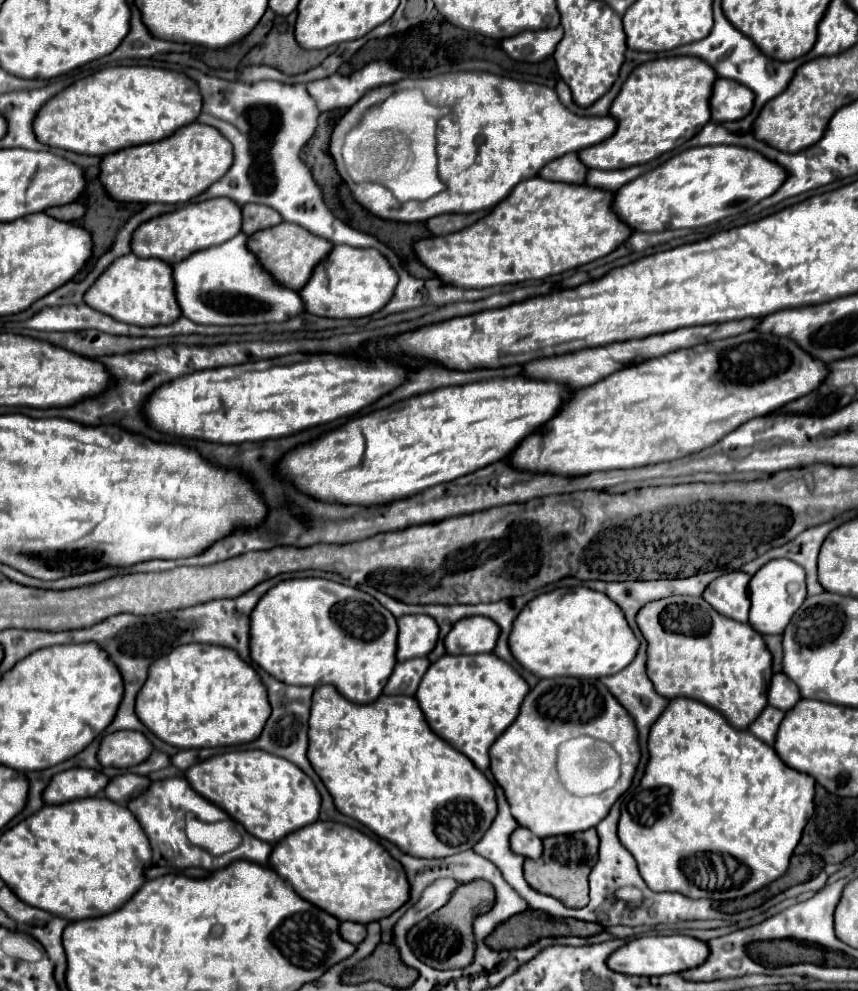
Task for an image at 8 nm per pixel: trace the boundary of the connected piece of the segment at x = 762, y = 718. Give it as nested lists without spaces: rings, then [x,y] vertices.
[[[765,706],[765,710],[757,716],[757,720],[749,726],[749,732],[759,736],[763,742],[767,744],[773,744],[775,740],[775,734],[777,734],[777,728],[783,720],[785,712],[781,712],[779,708],[773,708],[773,706]]]

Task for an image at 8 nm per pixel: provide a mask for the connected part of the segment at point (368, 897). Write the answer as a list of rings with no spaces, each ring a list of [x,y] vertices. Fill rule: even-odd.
[[[313,822],[287,834],[273,846],[269,866],[307,902],[337,920],[369,924],[401,908],[409,898],[403,866],[367,834],[339,824]]]

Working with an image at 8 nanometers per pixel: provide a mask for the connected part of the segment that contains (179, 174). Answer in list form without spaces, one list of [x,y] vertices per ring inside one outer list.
[[[191,122],[171,136],[143,146],[129,146],[101,158],[99,180],[107,194],[119,202],[183,204],[219,180],[231,166],[233,148],[215,128]]]

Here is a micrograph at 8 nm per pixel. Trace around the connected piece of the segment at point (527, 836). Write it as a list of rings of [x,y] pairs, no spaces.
[[[521,826],[511,834],[509,844],[515,854],[525,858],[539,858],[543,852],[541,840],[533,832],[527,832],[527,828],[521,828]]]

